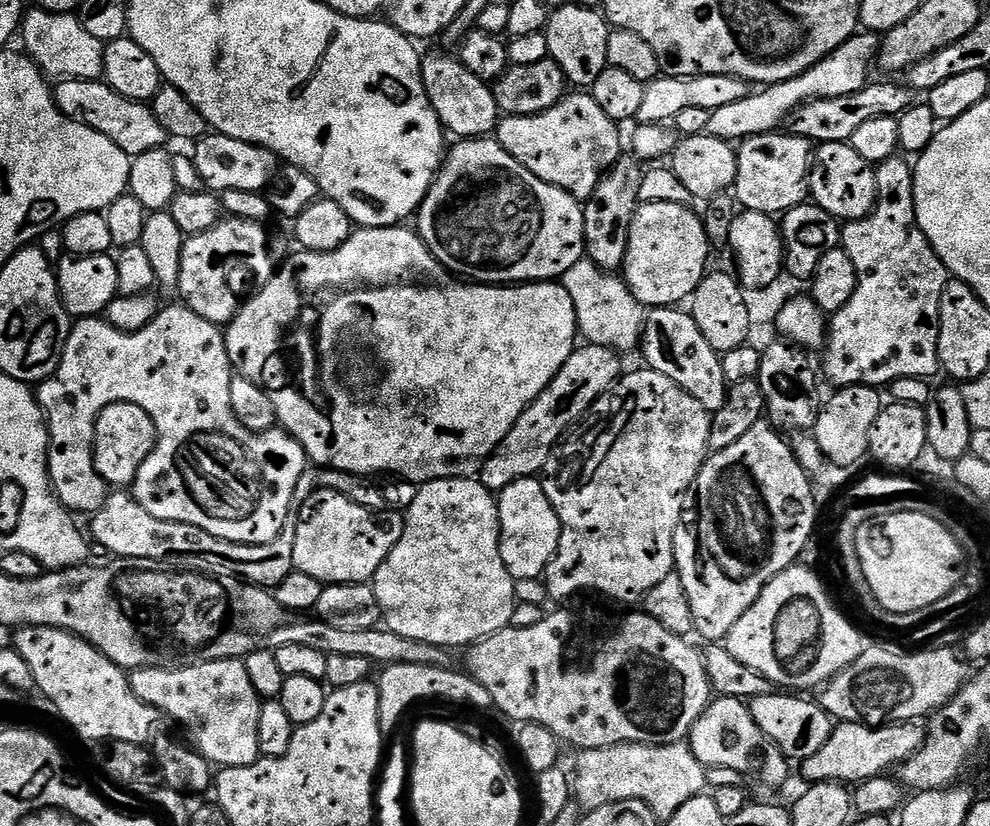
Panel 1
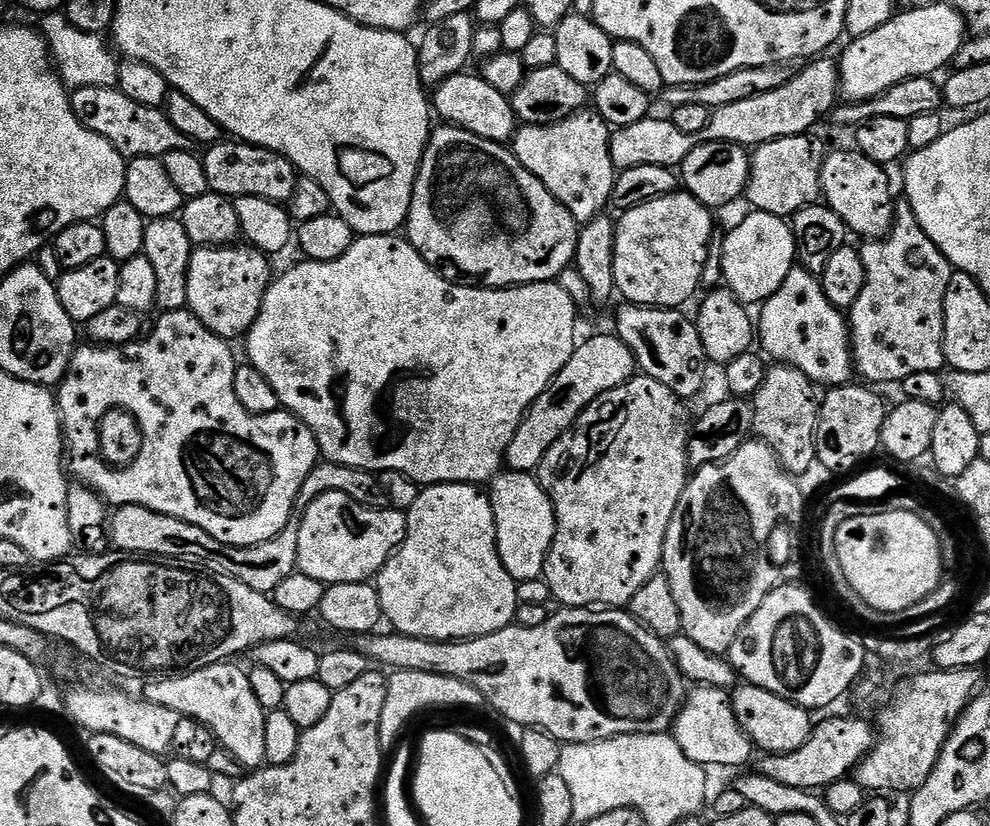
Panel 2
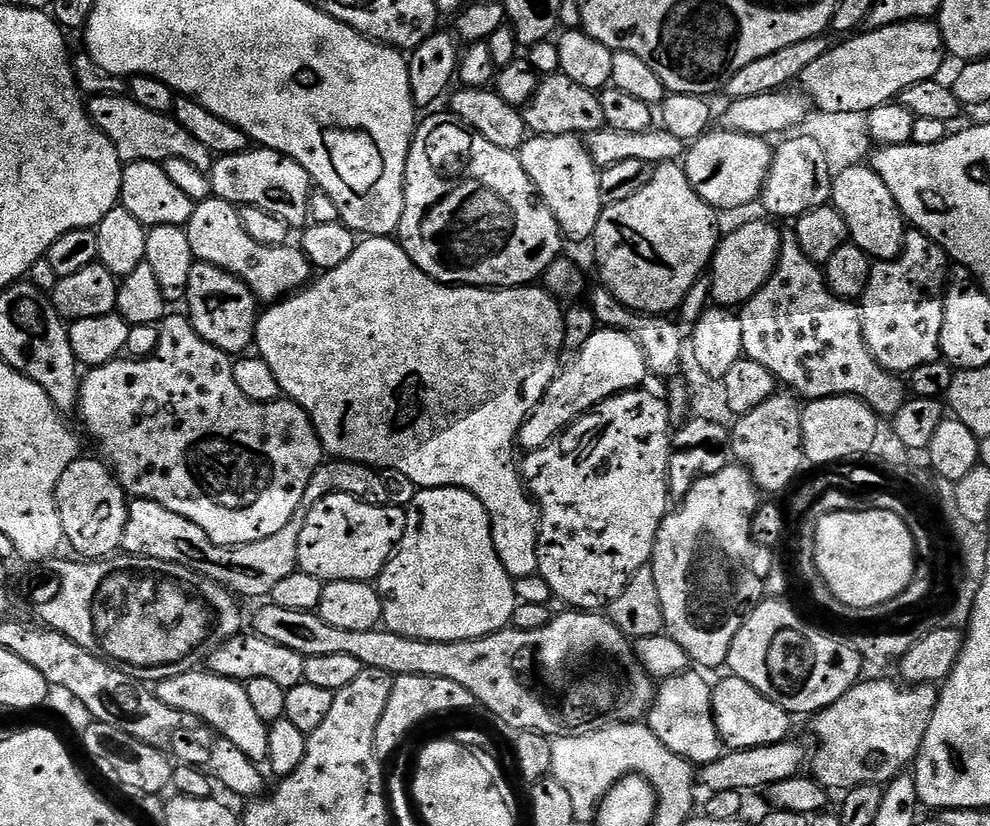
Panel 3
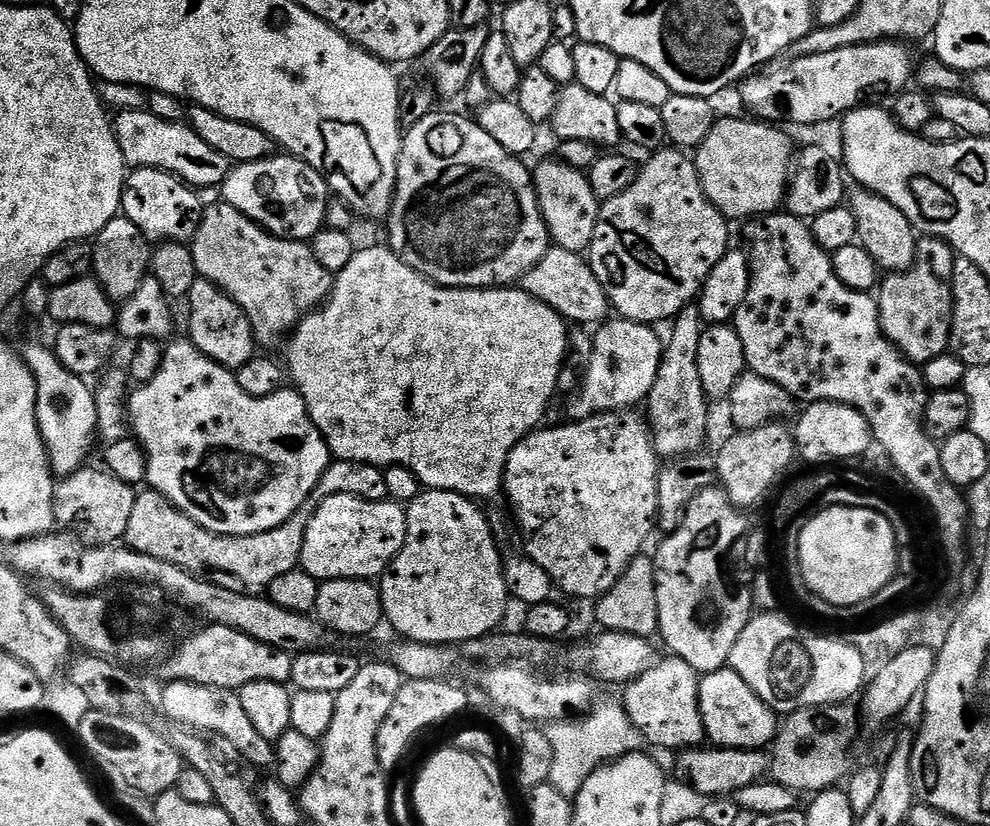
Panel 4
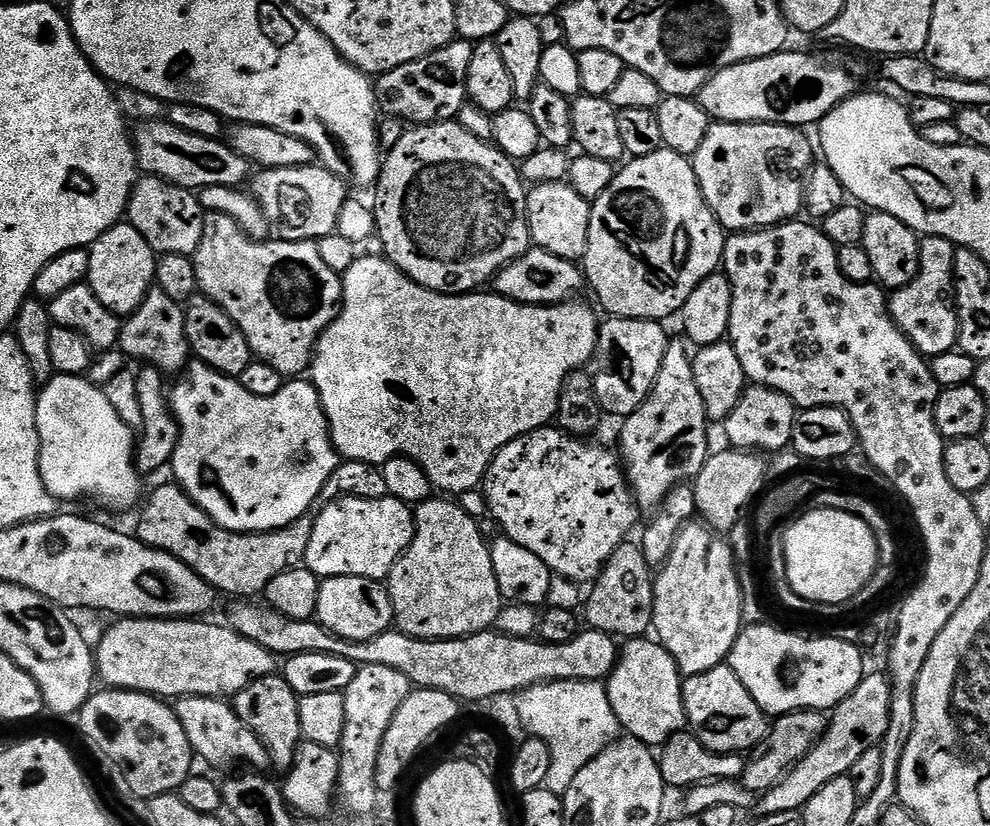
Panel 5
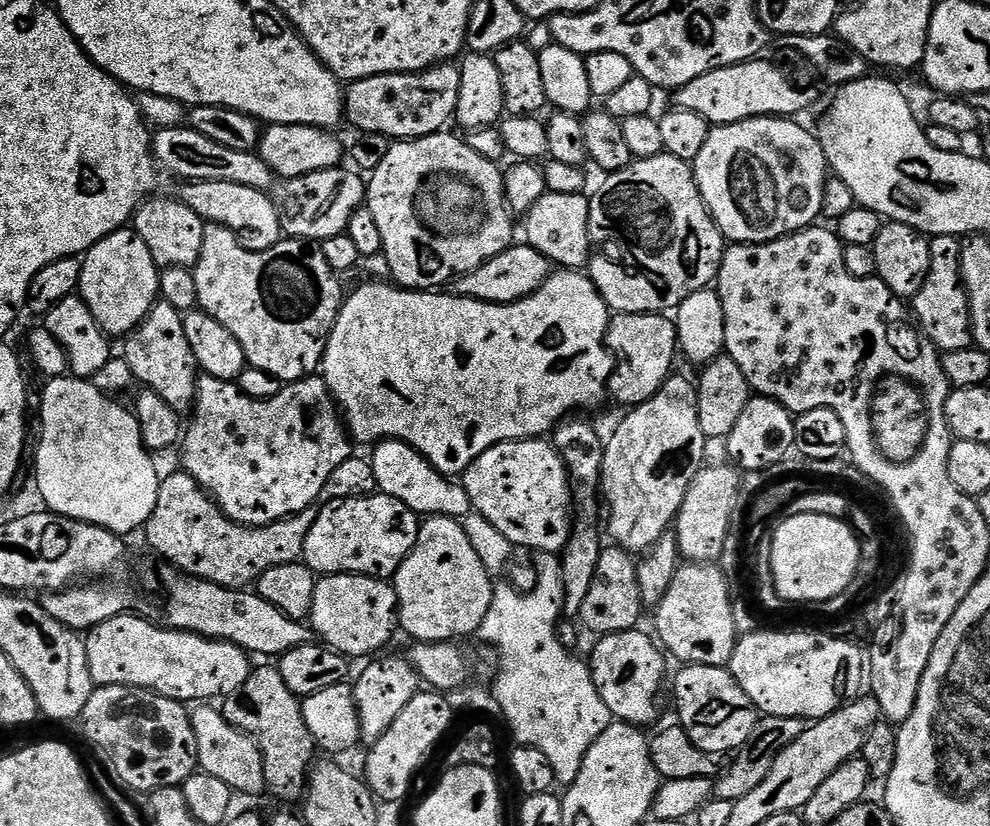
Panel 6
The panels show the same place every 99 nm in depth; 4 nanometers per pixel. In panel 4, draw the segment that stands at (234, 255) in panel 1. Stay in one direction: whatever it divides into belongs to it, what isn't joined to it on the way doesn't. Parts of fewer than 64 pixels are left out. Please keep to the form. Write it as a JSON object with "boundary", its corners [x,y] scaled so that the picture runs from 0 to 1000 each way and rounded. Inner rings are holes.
{"boundary":[[[199,338],[196,346],[193,346],[192,354],[188,360],[190,368],[190,402],[189,410],[194,413],[208,433],[216,433],[220,443],[233,446],[235,448],[248,443],[261,429],[261,418],[259,406],[253,395],[253,385],[220,346],[216,346],[211,339]]]}

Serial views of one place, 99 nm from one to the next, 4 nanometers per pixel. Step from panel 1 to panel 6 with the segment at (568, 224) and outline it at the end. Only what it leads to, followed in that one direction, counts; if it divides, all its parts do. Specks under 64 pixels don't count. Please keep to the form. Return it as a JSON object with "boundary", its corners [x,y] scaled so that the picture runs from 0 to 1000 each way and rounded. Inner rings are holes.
{"boundary":[[[456,159],[439,160],[433,165],[427,165],[421,169],[406,169],[395,176],[390,191],[386,192],[382,203],[377,206],[370,218],[370,251],[374,259],[378,259],[378,269],[382,274],[382,280],[386,283],[386,315],[392,318],[392,324],[396,328],[395,338],[403,347],[415,349],[417,351],[444,351],[448,343],[460,340],[461,335],[469,334],[472,329],[483,327],[495,312],[507,308],[512,300],[516,300],[519,294],[517,287],[517,265],[519,258],[513,246],[513,235],[509,226],[509,208],[506,200],[499,194],[487,191],[487,186],[482,186],[480,182],[475,182],[472,168],[456,165]]]}

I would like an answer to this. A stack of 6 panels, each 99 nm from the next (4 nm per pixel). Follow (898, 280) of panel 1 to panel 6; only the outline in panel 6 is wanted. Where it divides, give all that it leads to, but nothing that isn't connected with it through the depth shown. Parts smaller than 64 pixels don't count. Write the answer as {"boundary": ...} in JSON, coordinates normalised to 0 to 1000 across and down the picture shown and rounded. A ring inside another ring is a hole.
{"boundary":[[[942,286],[939,291],[939,327],[931,351],[920,360],[924,391],[936,412],[953,429],[983,420],[978,357],[972,341],[972,291],[968,286]]]}

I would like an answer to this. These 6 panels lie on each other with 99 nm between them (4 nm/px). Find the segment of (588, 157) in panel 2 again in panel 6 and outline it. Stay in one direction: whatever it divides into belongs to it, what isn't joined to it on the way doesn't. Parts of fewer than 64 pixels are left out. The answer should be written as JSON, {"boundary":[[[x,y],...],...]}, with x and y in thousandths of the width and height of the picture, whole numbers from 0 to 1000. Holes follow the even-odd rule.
{"boundary":[[[552,231],[528,263],[529,281],[533,285],[530,286],[531,294],[567,326],[589,326],[600,305],[598,286],[594,281],[594,245],[595,238],[590,235]]]}

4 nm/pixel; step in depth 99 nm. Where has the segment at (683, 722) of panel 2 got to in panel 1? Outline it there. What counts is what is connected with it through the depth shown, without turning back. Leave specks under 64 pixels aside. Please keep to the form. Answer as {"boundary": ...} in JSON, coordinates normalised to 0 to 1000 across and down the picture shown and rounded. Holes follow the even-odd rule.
{"boundary":[[[723,843],[701,874],[693,900],[712,931],[732,929],[743,932],[753,946],[765,944],[772,954],[788,954],[796,944],[796,916],[785,901],[774,893],[774,889],[770,889],[770,884],[766,884],[759,856],[745,845]]]}

